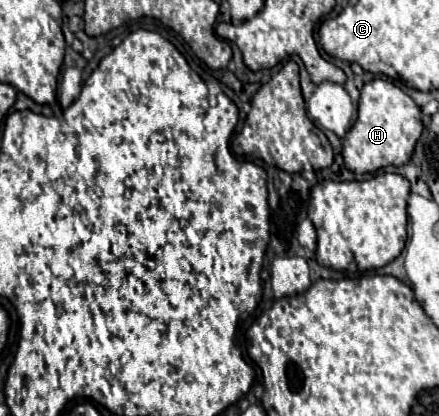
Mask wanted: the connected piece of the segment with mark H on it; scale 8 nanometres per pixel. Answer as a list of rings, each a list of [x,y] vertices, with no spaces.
[[[374,79],[360,91],[358,119],[342,139],[344,165],[358,175],[374,173],[388,165],[404,165],[410,161],[416,141],[422,135],[422,113],[420,107],[392,81]]]

